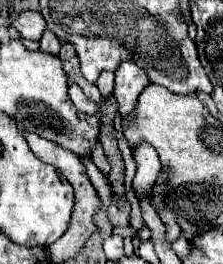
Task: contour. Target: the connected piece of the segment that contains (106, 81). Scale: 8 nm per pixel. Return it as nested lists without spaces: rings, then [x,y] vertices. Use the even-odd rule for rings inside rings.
[[[103,71],[101,77],[99,77],[99,81],[97,81],[97,85],[101,87],[101,95],[103,95],[105,99],[111,95],[111,91],[114,89],[114,78],[115,75],[113,72]]]

